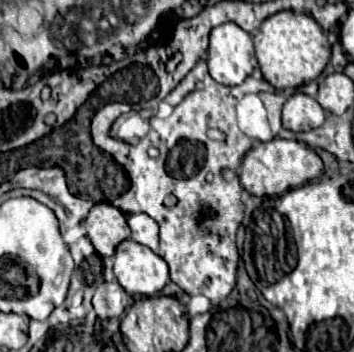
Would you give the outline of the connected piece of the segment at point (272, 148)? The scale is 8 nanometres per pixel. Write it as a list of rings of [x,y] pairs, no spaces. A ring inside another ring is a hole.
[[[272,138],[270,142],[254,144],[242,162],[240,168],[240,184],[246,192],[254,196],[280,196],[294,186],[302,186],[322,174],[322,160],[320,156],[298,140],[284,140]]]

